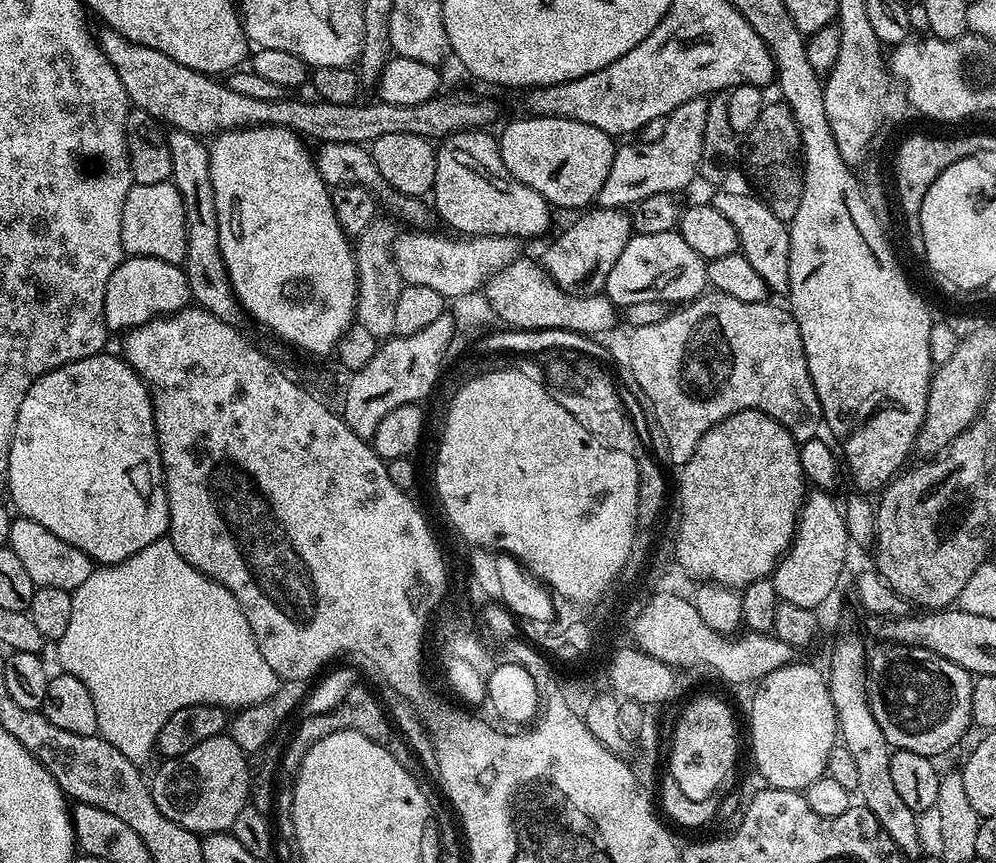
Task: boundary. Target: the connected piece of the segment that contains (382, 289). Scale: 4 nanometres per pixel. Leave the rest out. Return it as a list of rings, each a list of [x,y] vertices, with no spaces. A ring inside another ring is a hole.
[[[374,219],[354,240],[356,281],[358,282],[355,323],[364,326],[378,342],[389,339],[396,331],[394,310],[398,307],[398,294],[405,286],[392,257],[392,244],[396,241],[398,228],[395,228],[397,225],[391,219],[388,220]]]

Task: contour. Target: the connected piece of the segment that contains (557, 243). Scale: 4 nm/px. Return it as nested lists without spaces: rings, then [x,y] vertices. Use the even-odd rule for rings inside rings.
[[[599,206],[579,216],[582,217],[574,221],[561,236],[549,242],[542,267],[562,290],[573,292],[576,296],[595,296],[603,293],[606,278],[610,270],[614,270],[614,262],[618,262],[622,250],[626,250],[626,242],[634,234],[632,218],[625,209]]]

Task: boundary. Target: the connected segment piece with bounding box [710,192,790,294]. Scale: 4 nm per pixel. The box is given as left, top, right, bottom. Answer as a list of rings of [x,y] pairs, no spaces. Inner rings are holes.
[[[720,192],[711,197],[710,202],[719,212],[730,218],[730,226],[740,239],[740,248],[744,256],[762,274],[762,282],[766,282],[769,293],[787,293],[790,286],[790,234],[788,224],[777,217],[768,202],[759,195],[747,196],[744,192]]]

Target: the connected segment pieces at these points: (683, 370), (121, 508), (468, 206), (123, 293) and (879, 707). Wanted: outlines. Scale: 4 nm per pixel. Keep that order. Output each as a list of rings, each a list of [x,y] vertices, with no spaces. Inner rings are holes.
[[[708,290],[703,296],[672,310],[660,322],[631,329],[628,368],[652,407],[652,416],[664,435],[668,456],[676,466],[683,466],[690,459],[700,439],[715,424],[742,410],[758,410],[773,416],[797,442],[815,440],[821,435],[824,415],[806,366],[798,322],[787,307],[779,308],[772,303],[738,302],[738,298]]]
[[[108,355],[91,356],[64,364],[61,368],[55,368],[52,372],[47,372],[45,376],[37,378],[30,386],[30,390],[26,390],[22,398],[18,422],[14,422],[14,434],[8,451],[8,486],[6,489],[7,495],[12,495],[20,516],[38,522],[38,526],[46,526],[46,530],[62,538],[62,542],[70,542],[70,546],[78,546],[82,554],[86,554],[100,566],[122,562],[138,554],[138,550],[146,550],[150,542],[165,539],[168,534],[168,495],[164,489],[164,467],[156,437],[152,394],[148,391],[144,379],[123,358],[119,355]]]
[[[488,130],[456,132],[439,141],[434,186],[430,193],[431,199],[436,199],[435,215],[437,212],[453,228],[453,233],[464,236],[540,236],[551,226],[554,209],[546,198],[542,198],[542,194],[538,194],[538,190],[530,190],[530,186],[518,182],[518,178],[506,170],[497,137],[492,134]]]
[[[128,256],[110,274],[110,282],[106,282],[104,321],[109,333],[124,334],[160,316],[180,312],[189,307],[191,300],[192,291],[181,265],[162,262],[162,258]]]
[[[885,643],[868,658],[868,701],[874,718],[893,749],[905,748],[914,754],[937,758],[948,752],[973,727],[970,714],[972,673],[925,648]]]

